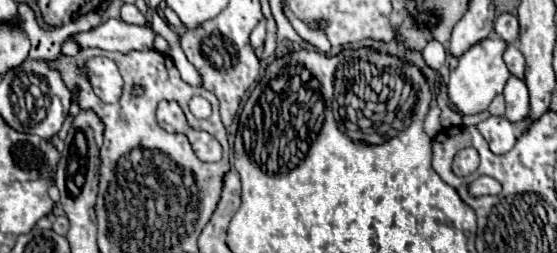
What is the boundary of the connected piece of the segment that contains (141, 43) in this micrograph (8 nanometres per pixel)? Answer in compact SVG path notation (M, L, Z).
M106 20L96 30L74 34L80 48L102 48L112 52L152 50L156 32L152 26L132 26L122 20Z

